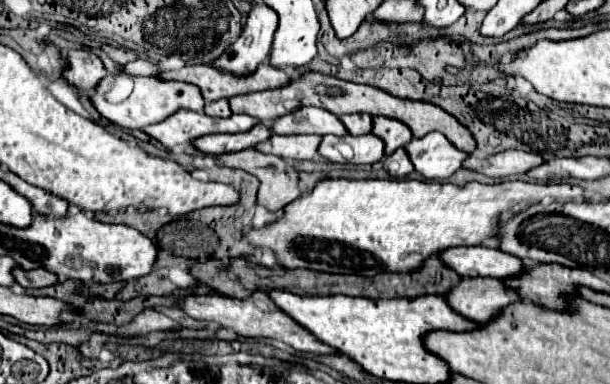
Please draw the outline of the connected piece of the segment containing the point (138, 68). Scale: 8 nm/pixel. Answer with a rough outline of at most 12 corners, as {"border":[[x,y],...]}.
{"border":[[146,59],[124,67],[130,75],[154,75],[162,69]]}

